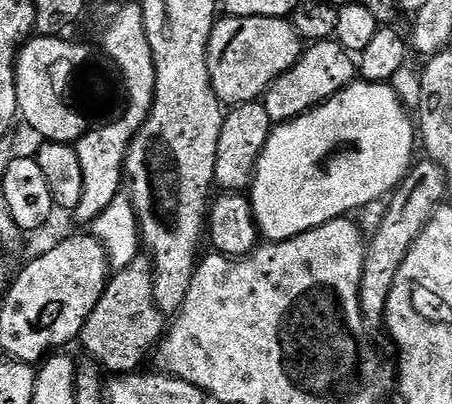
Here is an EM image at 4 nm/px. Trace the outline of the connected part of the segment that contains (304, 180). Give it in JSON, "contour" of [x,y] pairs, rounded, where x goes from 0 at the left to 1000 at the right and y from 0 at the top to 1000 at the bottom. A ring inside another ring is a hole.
{"contour":[[[790,200],[774,208],[770,215],[761,218],[761,223],[752,225],[737,245],[726,245],[717,255],[708,257],[706,265],[695,267],[690,275],[681,275],[673,285],[664,285],[655,295],[642,297],[637,304],[622,304],[617,309],[604,312],[602,327],[597,329],[597,339],[588,349],[588,359],[580,369],[580,379],[575,381],[575,396],[571,399],[571,408],[566,411],[566,436],[558,443],[558,460],[553,465],[553,500],[558,505],[558,525],[562,527],[562,537],[566,540],[566,557],[577,584],[586,582],[586,594],[606,599],[606,601],[622,601],[624,597],[633,597],[635,592],[648,592],[655,582],[666,582],[668,577],[677,577],[686,567],[695,567],[704,557],[721,557],[730,547],[739,547],[741,542],[759,542],[772,527],[770,522],[788,522],[794,512],[814,512],[821,507],[830,493],[841,493],[856,485],[861,478],[867,478],[878,463],[883,463],[887,446],[894,441],[898,431],[903,431],[903,421],[912,413],[916,403],[916,389],[912,381],[918,379],[920,364],[925,374],[925,314],[923,307],[916,302],[914,287],[912,295],[907,287],[905,267],[896,265],[892,255],[885,252],[885,243],[876,238],[872,230],[872,220],[858,205],[808,205],[803,200]]]}

